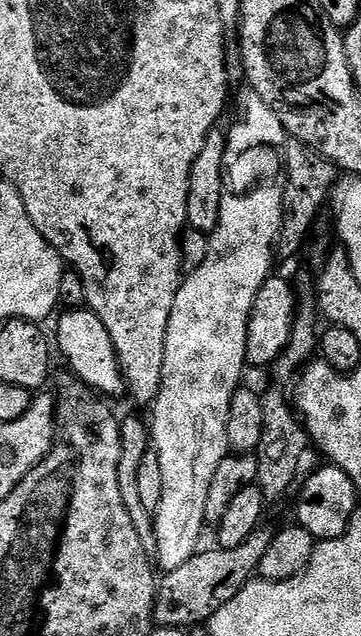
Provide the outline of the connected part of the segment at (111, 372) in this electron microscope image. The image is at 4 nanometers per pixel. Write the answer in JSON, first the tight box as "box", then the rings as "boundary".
{"box":[55,309,125,397],"boundary":[[[67,309],[62,312],[64,315],[58,316],[59,324],[55,327],[55,339],[57,351],[63,354],[65,362],[71,366],[71,373],[79,382],[84,383],[92,391],[103,397],[111,397],[107,395],[123,395],[125,384],[123,382],[123,370],[119,364],[117,353],[113,349],[113,337],[109,337],[109,329],[105,329],[105,325],[101,325],[101,321],[89,309]]]}

